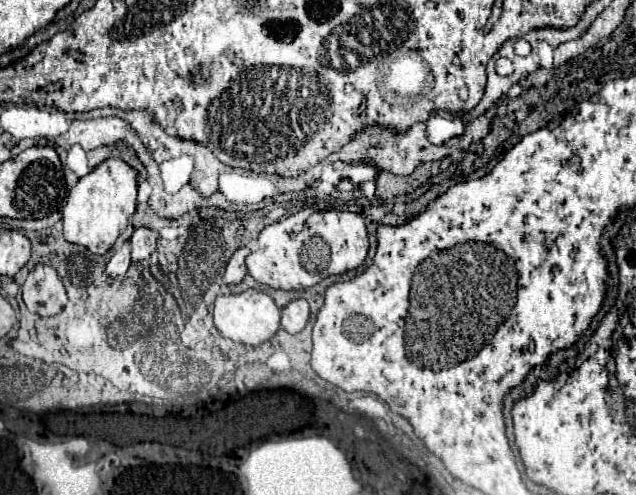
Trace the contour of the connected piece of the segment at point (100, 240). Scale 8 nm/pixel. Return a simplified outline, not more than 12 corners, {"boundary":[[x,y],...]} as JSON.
{"boundary":[[119,158],[69,190],[63,236],[111,250],[137,204],[137,172]]}

